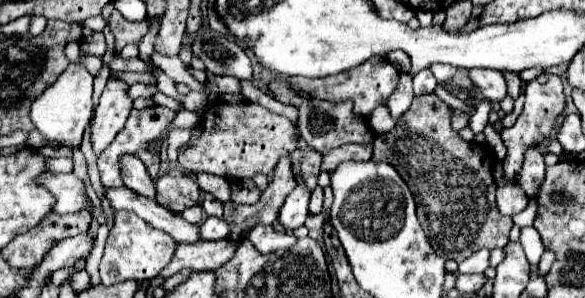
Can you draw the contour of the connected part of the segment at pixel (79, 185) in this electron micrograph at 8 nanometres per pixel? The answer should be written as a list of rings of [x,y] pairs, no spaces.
[[[42,173],[36,179],[38,185],[48,189],[56,203],[52,207],[52,213],[76,213],[84,207],[92,209],[90,199],[86,197],[86,183],[78,179],[74,173]]]

